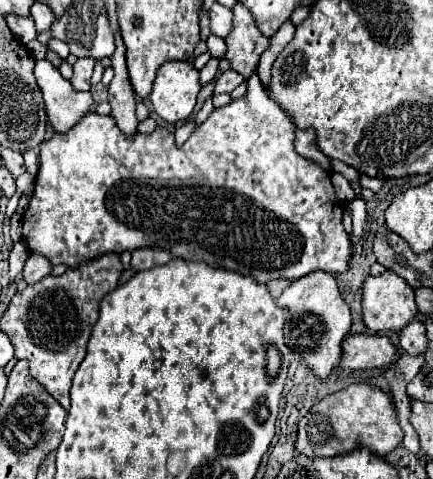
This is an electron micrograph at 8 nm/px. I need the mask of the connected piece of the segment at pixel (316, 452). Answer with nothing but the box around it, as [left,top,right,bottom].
[294,383,404,457]

